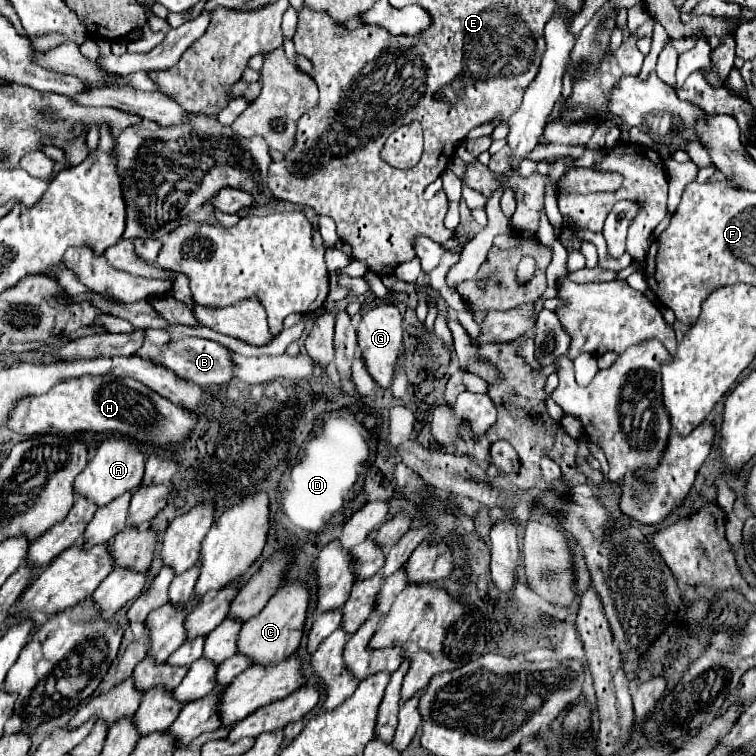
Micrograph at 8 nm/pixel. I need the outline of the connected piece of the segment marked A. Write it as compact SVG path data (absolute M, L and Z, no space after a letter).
M118 437L106 439L98 447L94 459L76 477L76 481L74 481L74 495L90 499L98 507L106 507L106 503L110 503L118 495L122 495L126 491L134 491L140 485L142 475L144 475L144 461L146 461L144 453L140 453L130 441L118 439Z

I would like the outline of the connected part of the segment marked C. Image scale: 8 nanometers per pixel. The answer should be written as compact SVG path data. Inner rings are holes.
M290 583L280 587L272 595L268 605L256 617L248 619L242 625L238 635L238 653L248 657L252 665L274 665L294 655L304 633L306 609L308 609L308 589L302 583Z

